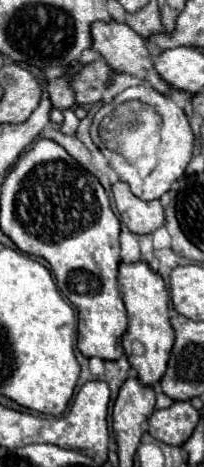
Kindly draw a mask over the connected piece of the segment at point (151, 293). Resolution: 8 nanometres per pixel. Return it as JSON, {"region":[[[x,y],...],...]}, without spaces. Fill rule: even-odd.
{"region":[[[135,262],[135,264],[119,264],[119,290],[121,298],[127,308],[129,316],[129,326],[121,338],[125,356],[131,364],[131,368],[137,372],[137,378],[143,386],[155,386],[165,370],[167,370],[167,360],[173,348],[173,328],[169,324],[169,298],[167,298],[167,288],[163,278],[149,268],[145,262]],[[141,344],[143,352],[135,352],[133,346]]]}

